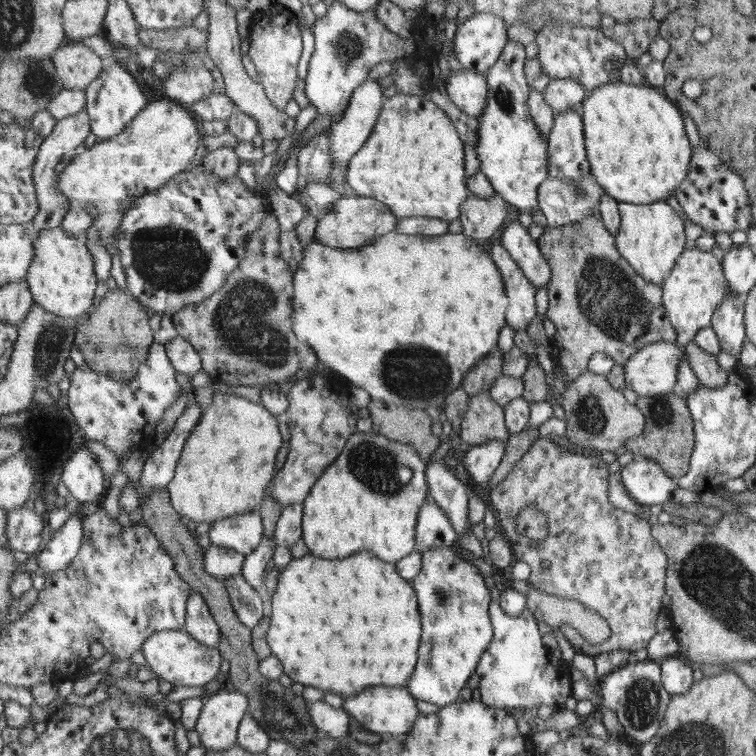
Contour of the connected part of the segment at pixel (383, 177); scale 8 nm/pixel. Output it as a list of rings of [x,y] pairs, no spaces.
[[[397,92],[386,99],[381,116],[363,148],[353,156],[348,168],[351,193],[385,202],[399,218],[429,217],[455,220],[461,216],[461,204],[469,196],[465,178],[465,146],[453,119],[437,103],[421,95]]]

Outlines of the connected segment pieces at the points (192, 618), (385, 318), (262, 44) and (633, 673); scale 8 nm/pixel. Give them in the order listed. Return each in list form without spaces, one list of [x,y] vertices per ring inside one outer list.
[[[193,592],[187,601],[187,630],[199,643],[209,647],[221,645],[223,636],[211,607],[201,593]]]
[[[393,231],[379,237],[368,246],[351,249],[335,249],[315,242],[305,247],[303,262],[294,273],[294,331],[301,341],[309,343],[317,351],[317,356],[325,362],[325,366],[337,370],[354,386],[363,388],[373,399],[381,399],[388,403],[410,408],[426,408],[428,406],[442,408],[445,398],[462,386],[466,374],[471,368],[493,353],[499,346],[499,334],[505,328],[506,314],[510,299],[506,294],[505,282],[501,270],[495,263],[488,249],[488,244],[460,234],[443,234],[441,236],[407,235]]]
[[[274,7],[265,10],[263,14],[254,14],[251,23],[249,55],[255,64],[259,81],[263,84],[267,96],[273,104],[283,111],[294,98],[294,92],[299,82],[299,68],[303,56],[303,36],[299,30],[298,18],[284,7]]]
[[[632,660],[624,668],[607,675],[599,685],[603,705],[616,713],[624,733],[642,744],[651,740],[659,732],[661,722],[672,699],[672,695],[667,692],[662,682],[660,662]]]

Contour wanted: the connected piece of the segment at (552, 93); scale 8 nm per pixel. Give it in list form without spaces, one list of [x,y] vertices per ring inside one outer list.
[[[559,78],[551,80],[549,87],[544,90],[547,104],[557,114],[577,110],[583,112],[584,100],[587,98],[587,90],[579,80],[573,78]]]

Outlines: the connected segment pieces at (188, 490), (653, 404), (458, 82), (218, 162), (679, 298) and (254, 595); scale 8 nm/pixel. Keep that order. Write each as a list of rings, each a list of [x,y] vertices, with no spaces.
[[[216,392],[211,406],[203,410],[199,424],[187,438],[176,475],[168,484],[167,491],[175,510],[194,527],[201,528],[233,515],[257,510],[268,493],[271,480],[275,478],[277,454],[283,444],[277,419],[278,416],[266,406],[249,402],[242,394]]]
[[[669,393],[638,397],[636,404],[646,415],[647,424],[643,434],[629,440],[625,444],[625,449],[632,451],[635,457],[647,457],[659,462],[666,473],[675,479],[685,476],[689,469],[691,448],[694,448],[691,418],[685,396]]]
[[[461,69],[447,77],[447,92],[459,108],[473,118],[481,118],[489,99],[486,75],[477,71]]]
[[[218,147],[207,151],[207,155],[201,160],[201,166],[205,173],[210,173],[219,181],[226,182],[239,172],[240,161],[236,148]]]
[[[687,249],[661,285],[664,291],[664,306],[675,330],[678,331],[677,342],[685,346],[693,340],[699,329],[710,326],[714,310],[722,302],[723,294],[725,294],[723,272],[719,268],[717,258],[713,258],[710,252]]]
[[[241,573],[225,578],[225,584],[239,620],[254,629],[263,618],[261,596]]]

